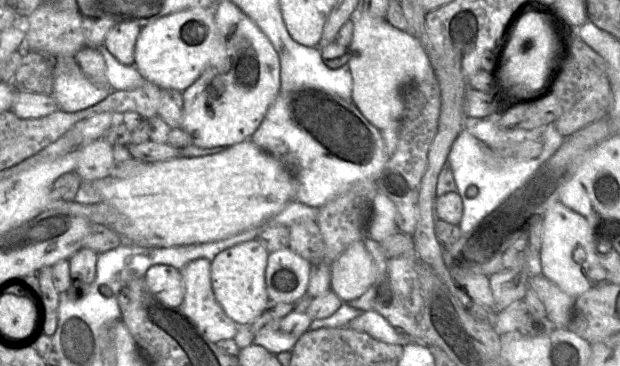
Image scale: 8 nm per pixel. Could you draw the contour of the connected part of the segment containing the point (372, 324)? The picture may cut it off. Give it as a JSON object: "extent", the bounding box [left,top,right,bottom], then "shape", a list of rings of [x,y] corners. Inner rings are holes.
{"extent":[345,310,414,347],"shape":[[[375,310],[367,311],[354,318],[345,327],[368,333],[383,342],[398,344],[403,347],[409,342],[414,341],[407,333],[406,336],[398,336],[394,327]]]}

